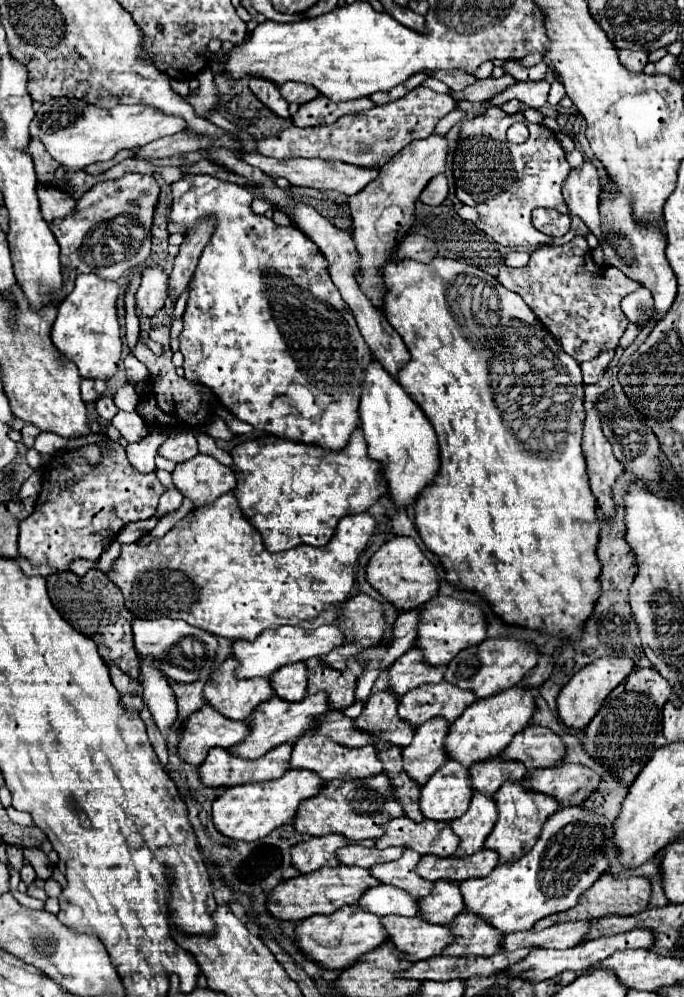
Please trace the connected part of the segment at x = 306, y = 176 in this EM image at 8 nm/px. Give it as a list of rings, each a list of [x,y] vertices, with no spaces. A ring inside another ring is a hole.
[[[244,153],[244,161],[248,161],[254,167],[258,167],[266,175],[270,175],[272,179],[284,177],[292,185],[316,187],[316,189],[334,189],[334,191],[340,191],[340,193],[344,193],[348,197],[354,195],[354,193],[360,193],[378,175],[378,169],[360,169],[356,165],[348,165],[348,163],[340,163],[340,161],[324,161],[324,159],[288,159],[288,161],[278,161],[274,157],[264,157],[264,155],[258,155],[258,153],[254,153],[254,155]]]

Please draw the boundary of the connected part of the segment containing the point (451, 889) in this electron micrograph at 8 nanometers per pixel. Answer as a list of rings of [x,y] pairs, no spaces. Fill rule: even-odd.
[[[436,881],[434,891],[420,901],[420,917],[440,925],[448,925],[464,909],[458,881]]]

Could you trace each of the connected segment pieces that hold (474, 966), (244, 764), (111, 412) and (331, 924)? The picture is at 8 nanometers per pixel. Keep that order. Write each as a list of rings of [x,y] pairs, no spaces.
[[[532,949],[500,951],[490,957],[448,957],[436,955],[428,961],[416,961],[412,969],[404,971],[400,977],[410,977],[418,981],[448,981],[448,979],[470,979],[488,977],[510,965],[522,961]]]
[[[284,743],[262,755],[260,759],[242,759],[228,749],[210,749],[206,761],[200,765],[200,779],[208,787],[232,787],[240,783],[254,783],[254,781],[270,781],[282,777],[290,769],[290,753],[292,743]]]
[[[100,397],[96,401],[96,411],[98,411],[100,417],[104,417],[108,421],[118,413],[118,409],[116,409],[116,405],[114,405],[114,401],[110,397]]]
[[[346,905],[332,915],[312,915],[296,927],[298,947],[326,969],[346,969],[360,961],[362,953],[368,953],[388,941],[388,933],[382,925],[382,917],[360,909],[360,905]]]

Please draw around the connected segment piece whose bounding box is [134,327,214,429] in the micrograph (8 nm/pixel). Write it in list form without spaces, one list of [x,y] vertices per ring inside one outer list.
[[[156,327],[150,331],[150,339],[160,343],[164,347],[162,355],[156,355],[150,347],[146,347],[144,343],[138,341],[136,349],[134,349],[134,355],[136,359],[140,359],[148,371],[150,371],[150,385],[148,385],[148,391],[142,399],[142,403],[138,405],[138,413],[152,425],[160,427],[170,427],[170,429],[194,429],[198,425],[204,425],[210,421],[212,413],[210,413],[210,401],[214,399],[210,389],[204,387],[204,391],[198,391],[190,385],[188,379],[180,377],[176,373],[176,367],[172,365],[172,351],[170,351],[170,345],[168,345],[168,327]]]

